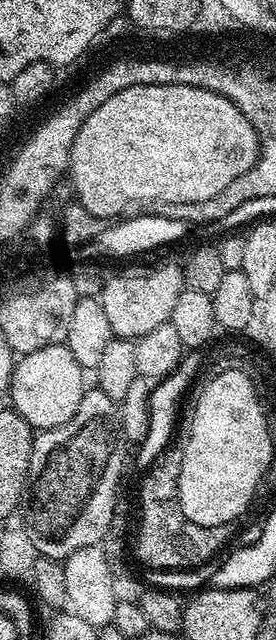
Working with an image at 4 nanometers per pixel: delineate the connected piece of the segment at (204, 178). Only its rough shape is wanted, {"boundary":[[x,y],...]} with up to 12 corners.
{"boundary":[[126,88],[67,173],[101,220],[194,204],[260,157],[224,95]]}

